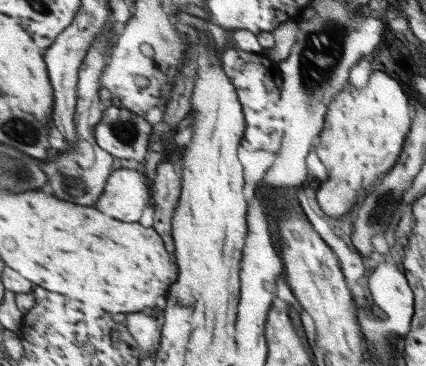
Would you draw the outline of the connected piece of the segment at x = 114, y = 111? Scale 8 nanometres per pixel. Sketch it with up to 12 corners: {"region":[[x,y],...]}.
{"region":[[115,102],[96,127],[98,144],[144,162],[153,125]]}

